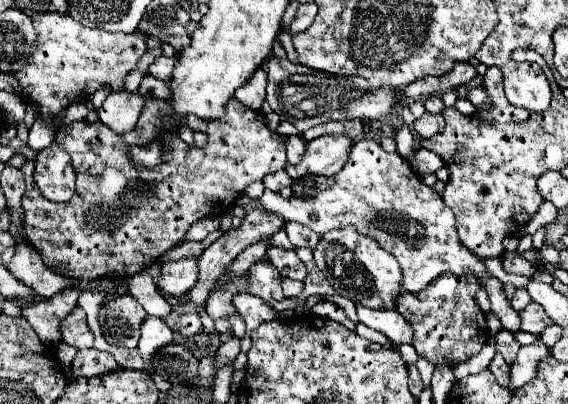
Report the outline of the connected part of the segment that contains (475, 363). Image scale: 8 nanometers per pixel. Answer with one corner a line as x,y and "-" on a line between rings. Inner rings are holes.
488,342
488,344
480,350
478,356
474,356
474,358
470,358
466,362
454,367
454,376
456,376
458,380
462,380
462,378
468,376
468,374
476,374
476,372
488,368
492,358
494,358
494,352
496,352
496,350
494,350
494,342

